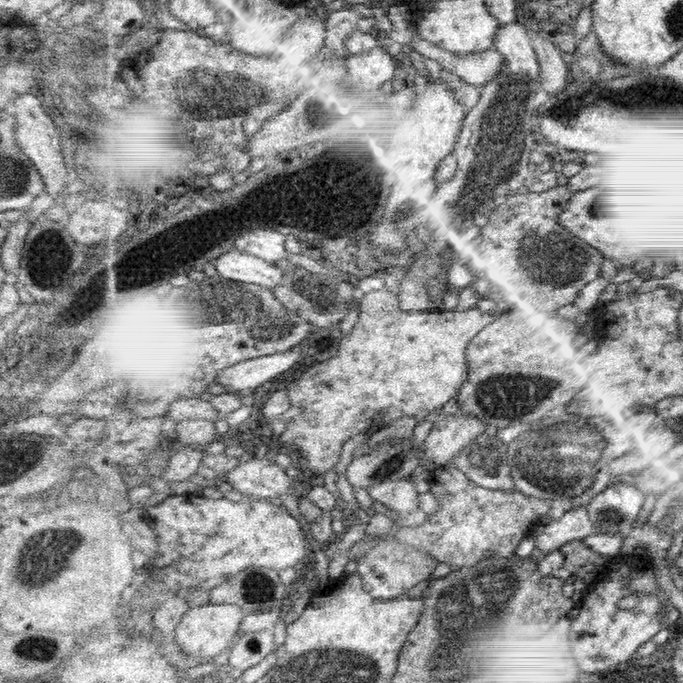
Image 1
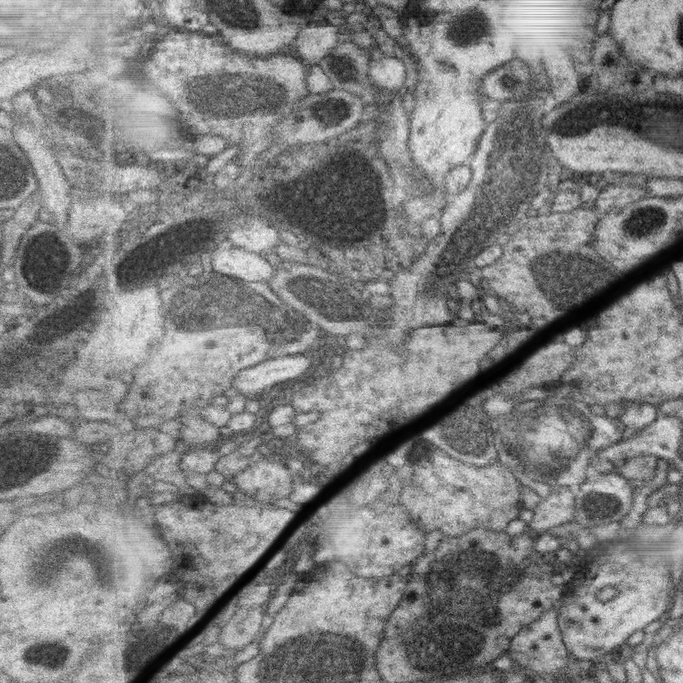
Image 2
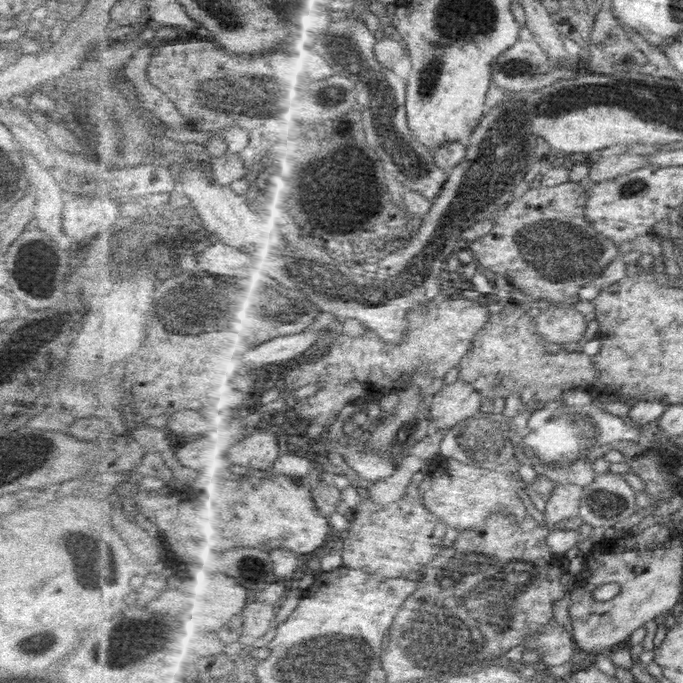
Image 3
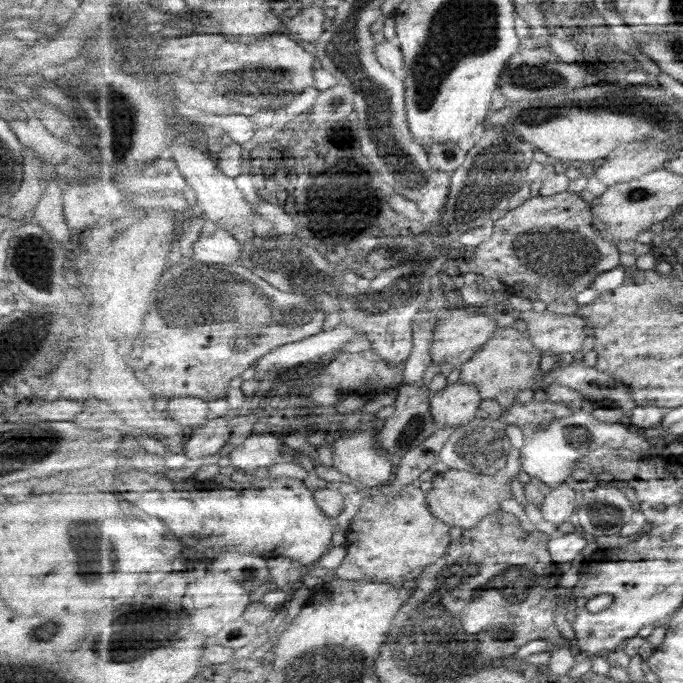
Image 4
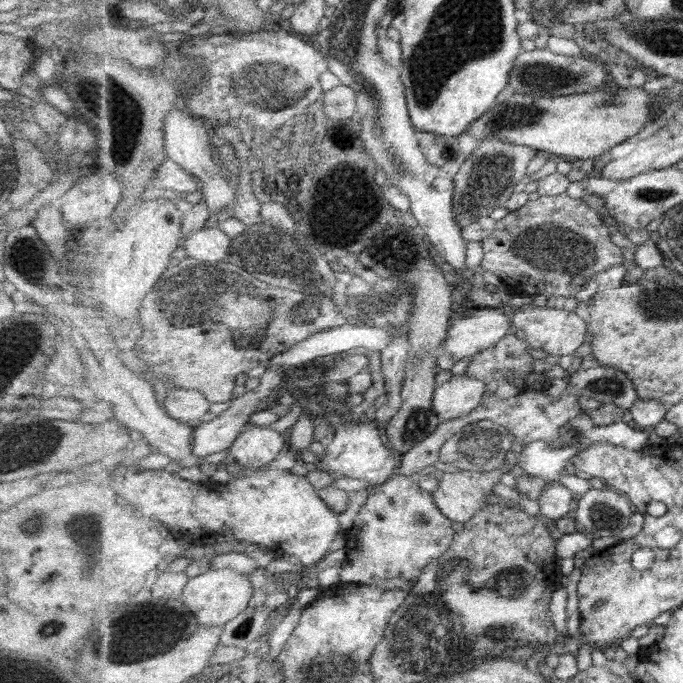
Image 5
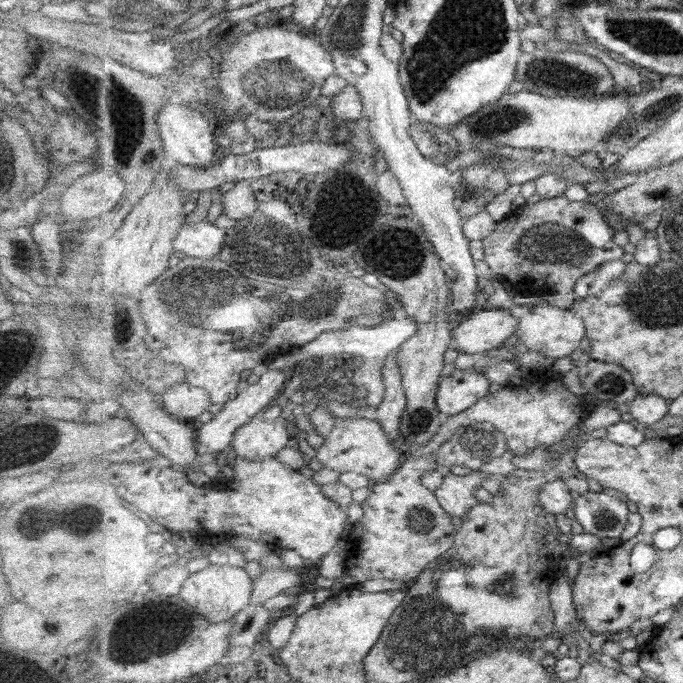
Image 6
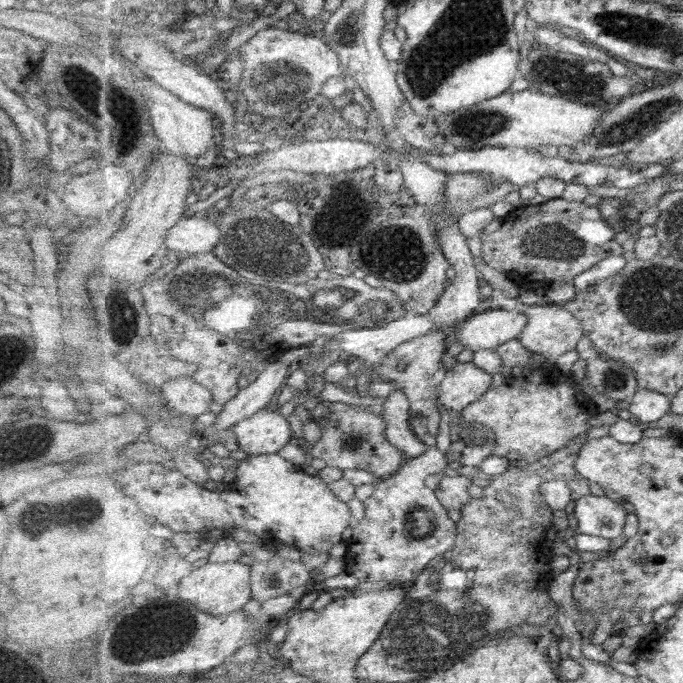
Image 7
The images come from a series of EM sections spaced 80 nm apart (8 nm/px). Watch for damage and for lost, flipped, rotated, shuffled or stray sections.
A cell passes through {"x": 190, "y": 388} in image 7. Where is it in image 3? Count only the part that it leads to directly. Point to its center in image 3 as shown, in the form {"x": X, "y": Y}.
{"x": 187, "y": 423}

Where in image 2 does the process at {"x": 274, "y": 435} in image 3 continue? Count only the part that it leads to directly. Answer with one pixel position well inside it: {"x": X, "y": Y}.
{"x": 268, "y": 480}

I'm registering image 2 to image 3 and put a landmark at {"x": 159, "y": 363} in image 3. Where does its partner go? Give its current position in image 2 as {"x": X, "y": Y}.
{"x": 168, "y": 364}

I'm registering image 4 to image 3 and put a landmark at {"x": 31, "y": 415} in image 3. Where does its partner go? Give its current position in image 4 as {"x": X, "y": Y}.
{"x": 33, "y": 407}

